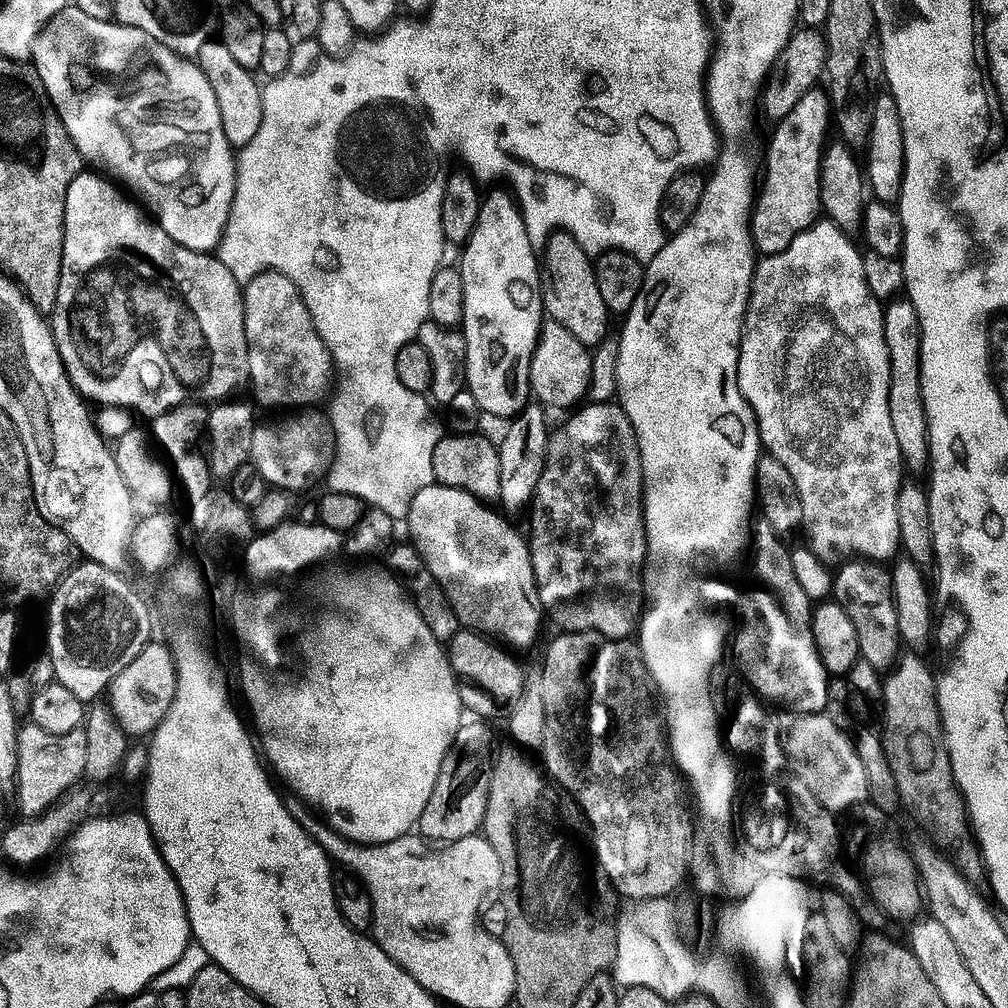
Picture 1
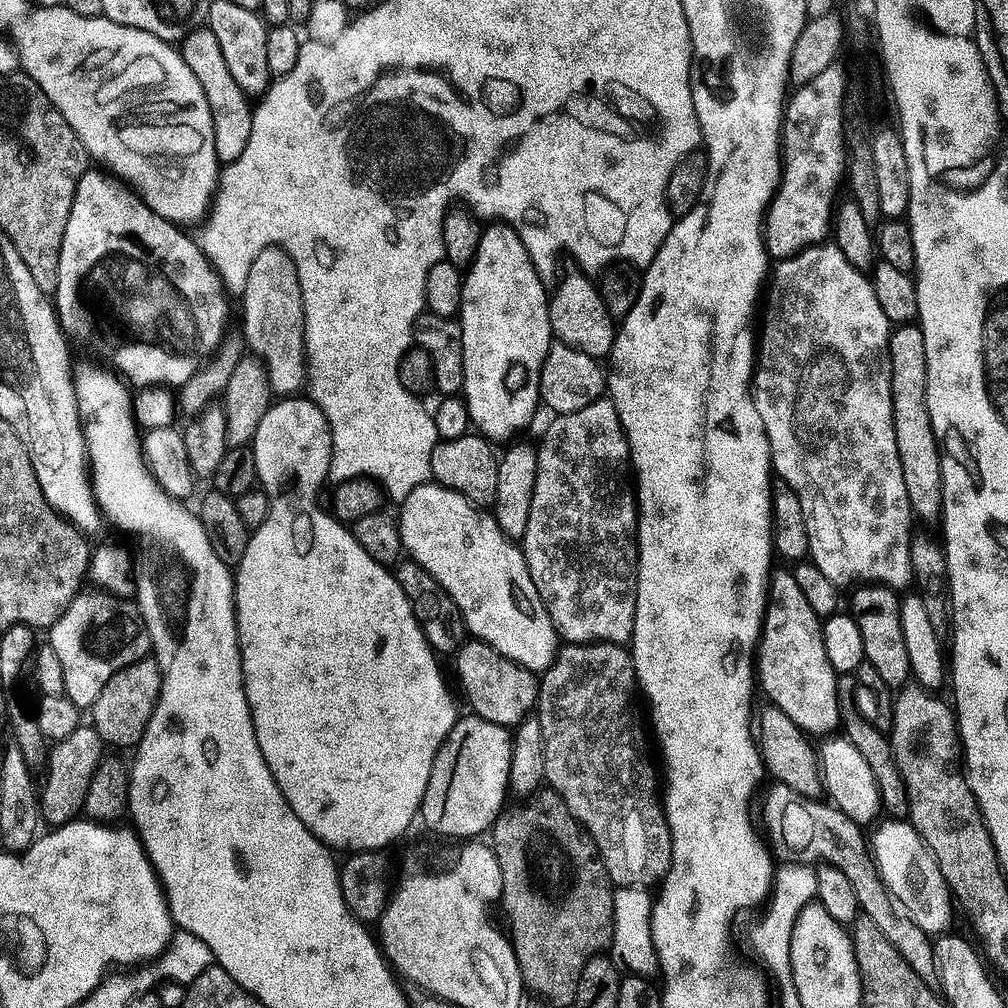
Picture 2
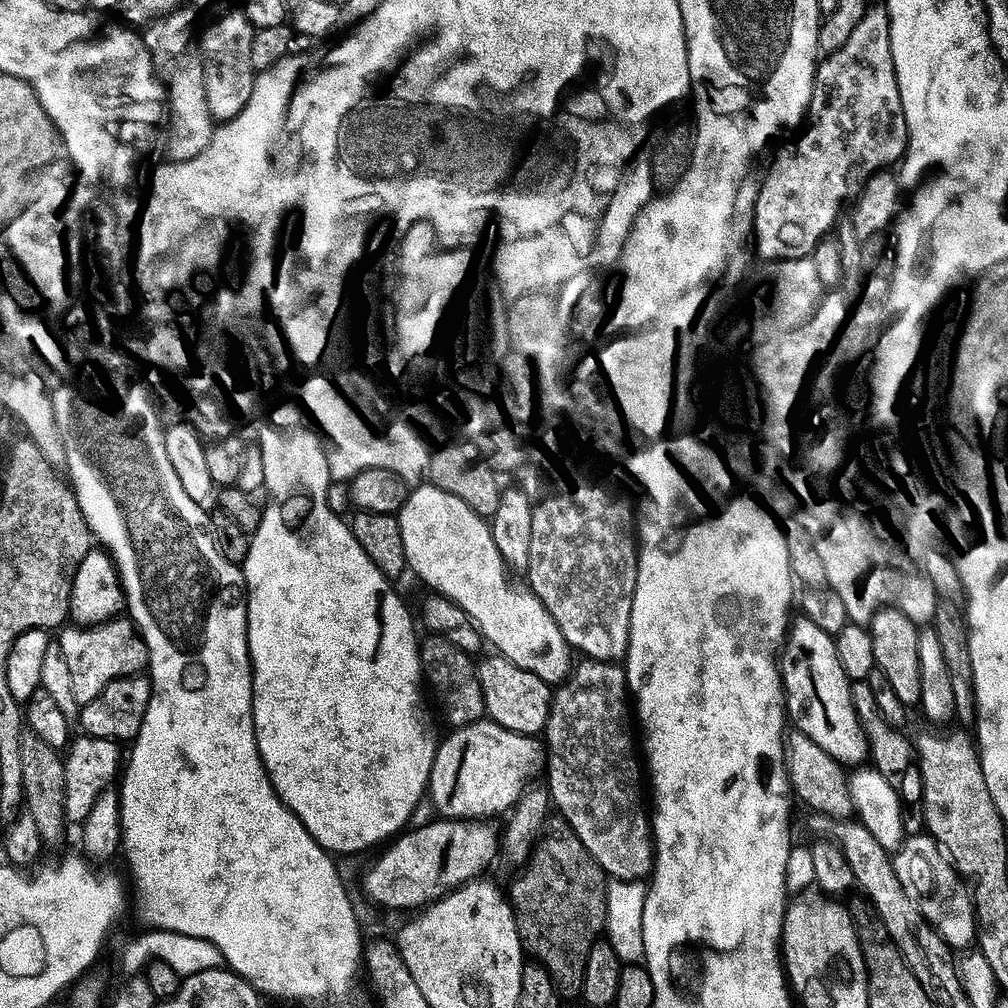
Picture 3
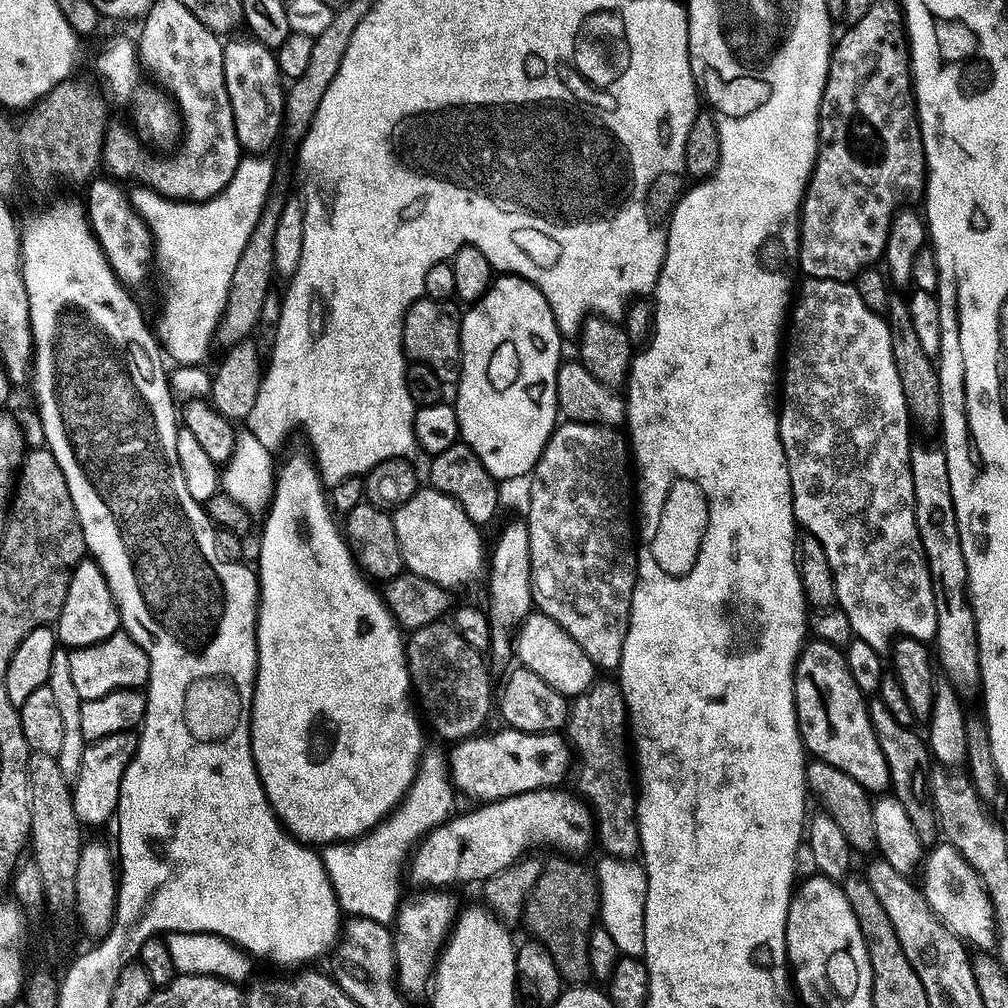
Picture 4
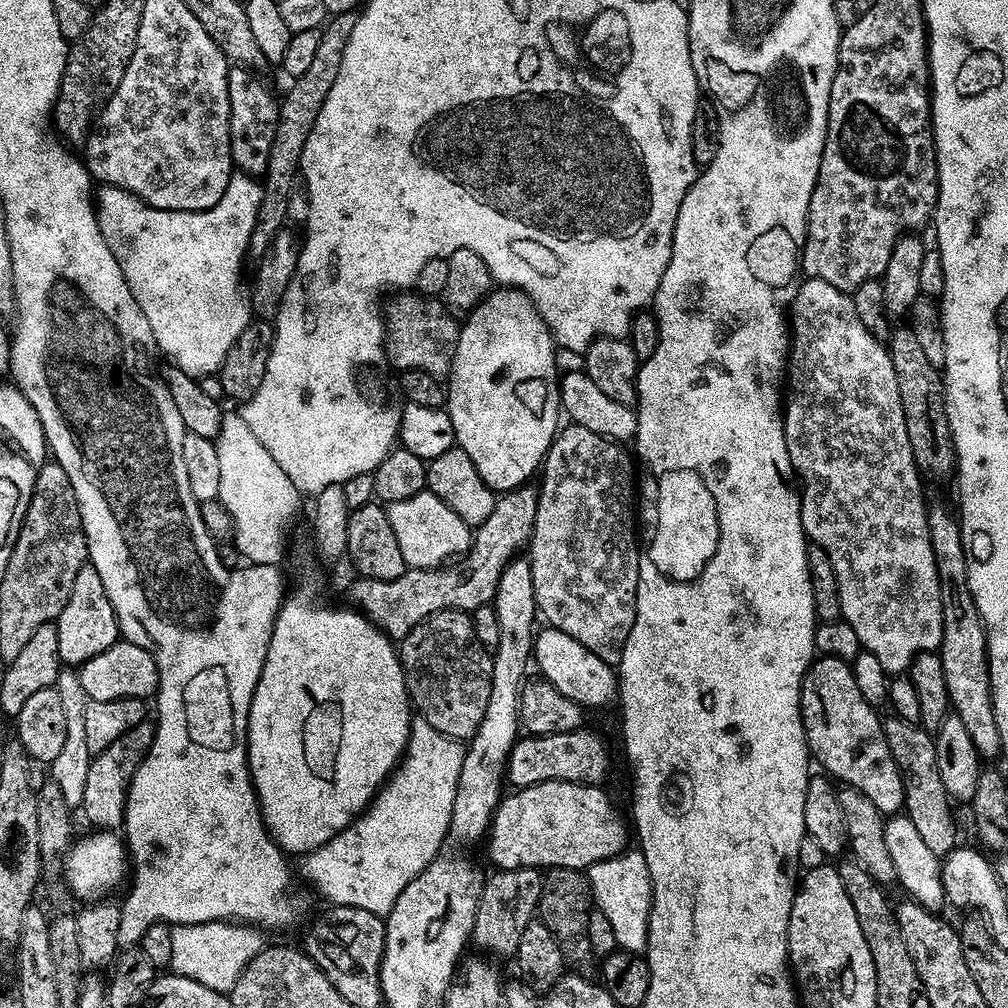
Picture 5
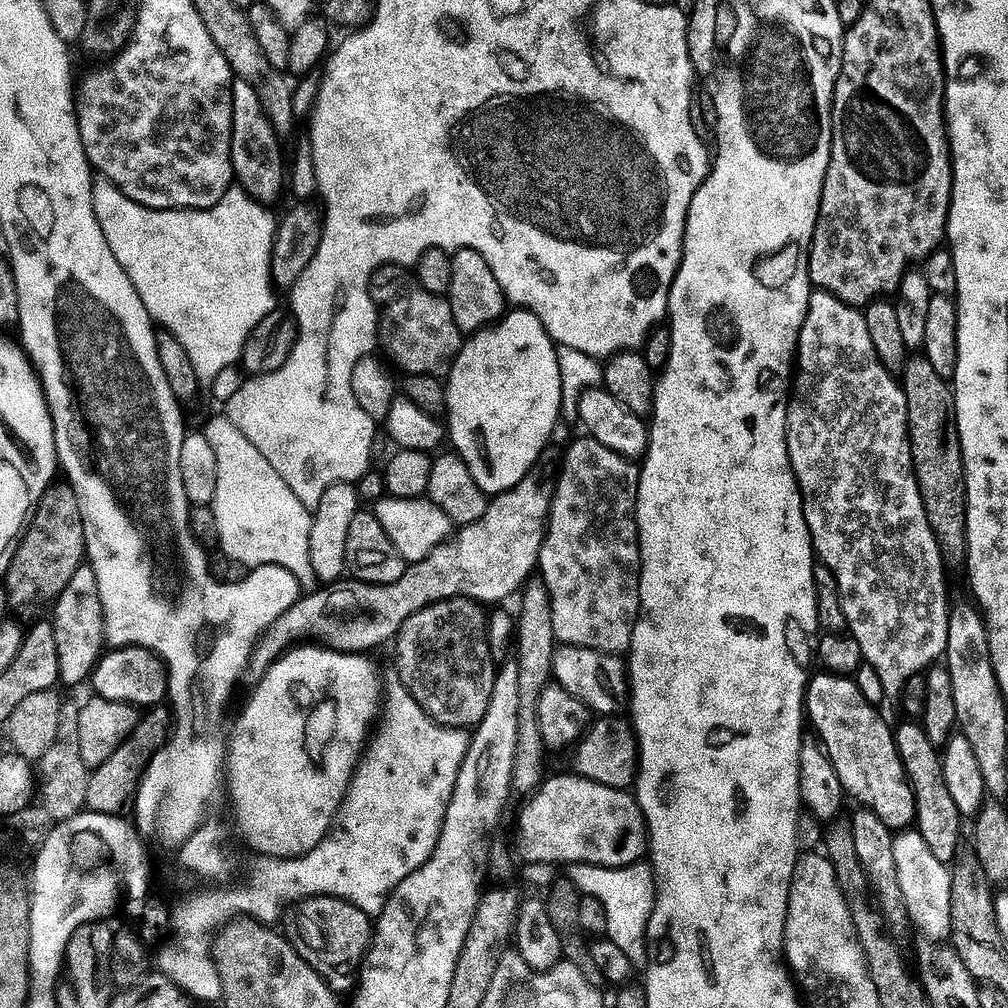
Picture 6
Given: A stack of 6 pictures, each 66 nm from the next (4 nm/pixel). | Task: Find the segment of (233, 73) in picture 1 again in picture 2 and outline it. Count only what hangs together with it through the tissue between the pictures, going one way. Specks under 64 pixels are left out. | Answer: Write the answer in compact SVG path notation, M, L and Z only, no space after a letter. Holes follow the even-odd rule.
M210 30L204 32L189 31L187 40L182 44L182 55L186 66L198 78L211 104L212 117L216 126L216 149L221 163L230 166L242 158L246 146L252 137L253 105L248 105L249 93L234 82L234 74L230 74L230 66L226 66L226 58L222 55L222 46L218 46L218 38Z

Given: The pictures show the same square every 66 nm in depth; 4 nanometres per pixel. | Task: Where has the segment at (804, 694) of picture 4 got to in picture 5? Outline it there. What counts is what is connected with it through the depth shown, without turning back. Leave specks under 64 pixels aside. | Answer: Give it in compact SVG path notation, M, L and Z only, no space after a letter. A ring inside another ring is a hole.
M832 656L817 659L804 675L804 689L800 695L800 717L804 720L804 735L808 738L809 753L821 764L823 771L833 781L858 790L878 806L878 810L891 818L904 812L904 779L890 754L881 713L866 702L850 664Z

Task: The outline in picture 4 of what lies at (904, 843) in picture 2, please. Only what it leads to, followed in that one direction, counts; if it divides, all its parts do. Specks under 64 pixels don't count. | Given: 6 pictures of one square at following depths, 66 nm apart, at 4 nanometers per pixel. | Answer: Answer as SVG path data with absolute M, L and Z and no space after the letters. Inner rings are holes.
M947 842L939 843L936 847L933 847L929 854L925 857L922 873L924 872L924 882L920 884L924 898L931 910L944 925L954 935L959 937L971 947L975 946L980 952L990 952L995 949L995 916L993 914L993 903L990 902L989 894L984 888L984 883L981 880L981 876L970 866L964 858L962 858L961 852L953 847L952 844Z

